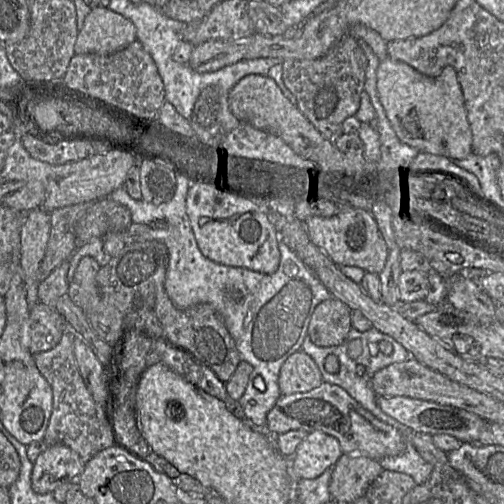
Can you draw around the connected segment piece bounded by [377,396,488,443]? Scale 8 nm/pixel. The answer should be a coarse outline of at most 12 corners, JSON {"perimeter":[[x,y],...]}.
{"perimeter":[[405,396],[377,397],[385,414],[414,431],[477,442],[487,420]]}

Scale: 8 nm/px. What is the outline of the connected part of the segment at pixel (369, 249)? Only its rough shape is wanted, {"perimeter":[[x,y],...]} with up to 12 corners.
{"perimeter":[[349,204],[304,221],[338,266],[379,274],[389,250],[371,213]]}

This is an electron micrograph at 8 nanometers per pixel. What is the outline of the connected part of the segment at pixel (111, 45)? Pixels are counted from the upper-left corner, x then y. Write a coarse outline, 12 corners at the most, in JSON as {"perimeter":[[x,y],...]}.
{"perimeter":[[91,9],[75,54],[108,55],[136,41],[135,25]]}

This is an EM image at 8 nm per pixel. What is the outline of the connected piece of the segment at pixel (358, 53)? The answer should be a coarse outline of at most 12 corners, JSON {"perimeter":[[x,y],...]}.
{"perimeter":[[343,36],[324,56],[281,63],[297,107],[328,140],[364,91],[368,58]]}

